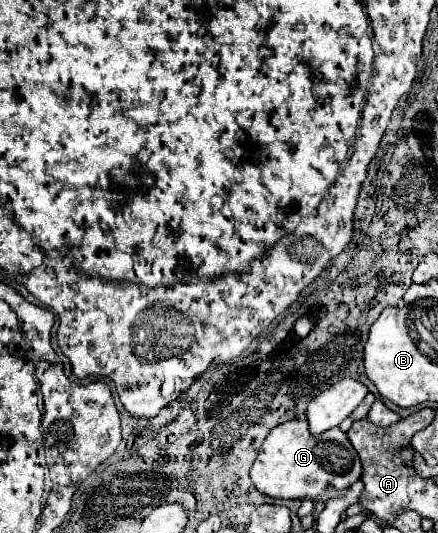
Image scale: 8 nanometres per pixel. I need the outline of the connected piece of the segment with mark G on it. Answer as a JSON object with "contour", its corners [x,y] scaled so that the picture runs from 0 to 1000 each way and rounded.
{"contour":[[[660,788],[623,803],[573,878],[573,901],[596,927],[660,938],[724,938],[751,916],[792,919],[820,897],[824,863],[792,814],[779,803],[756,803],[728,818],[715,818],[701,788]]]}

